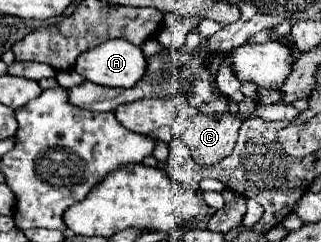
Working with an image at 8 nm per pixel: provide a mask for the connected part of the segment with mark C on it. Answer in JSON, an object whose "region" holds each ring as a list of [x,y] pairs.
{"region":[[[183,84],[181,91],[170,97],[142,99],[142,101],[120,105],[114,115],[126,129],[136,131],[136,133],[152,133],[158,127],[168,127],[174,137],[182,139],[188,145],[192,159],[196,163],[214,165],[234,151],[236,139],[238,139],[238,129],[252,115],[252,111],[256,109],[256,103],[252,103],[252,99],[244,99],[238,113],[224,113],[220,117],[212,117],[212,115],[204,115],[202,111],[198,111],[196,107],[192,107],[188,103],[185,95],[188,88],[188,84]]]}

